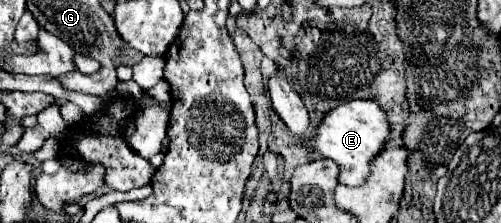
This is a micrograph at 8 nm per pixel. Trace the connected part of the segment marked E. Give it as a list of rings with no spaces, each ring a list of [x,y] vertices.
[[[351,100],[329,110],[321,120],[321,124],[317,126],[315,134],[303,140],[301,146],[311,148],[323,158],[333,160],[339,166],[339,176],[337,176],[339,184],[357,186],[365,182],[369,174],[369,164],[383,150],[387,136],[389,136],[387,112],[383,112],[383,108],[373,100]]]

